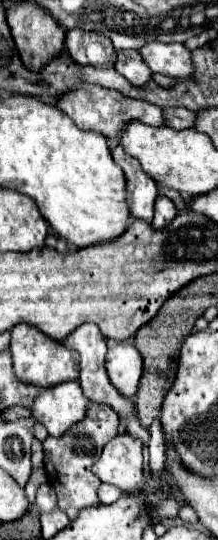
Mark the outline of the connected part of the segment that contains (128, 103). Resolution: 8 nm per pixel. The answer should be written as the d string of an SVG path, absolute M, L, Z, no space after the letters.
M81 83L81 85L77 85L75 91L59 97L57 107L61 107L61 111L65 115L69 115L79 129L101 133L107 139L121 137L125 125L131 121L141 121L145 125L155 125L155 127L165 125L163 111L157 109L155 105L149 105L147 101L137 101L131 97L121 97L121 93L115 93L111 89L103 89L99 85L89 85L89 83Z

